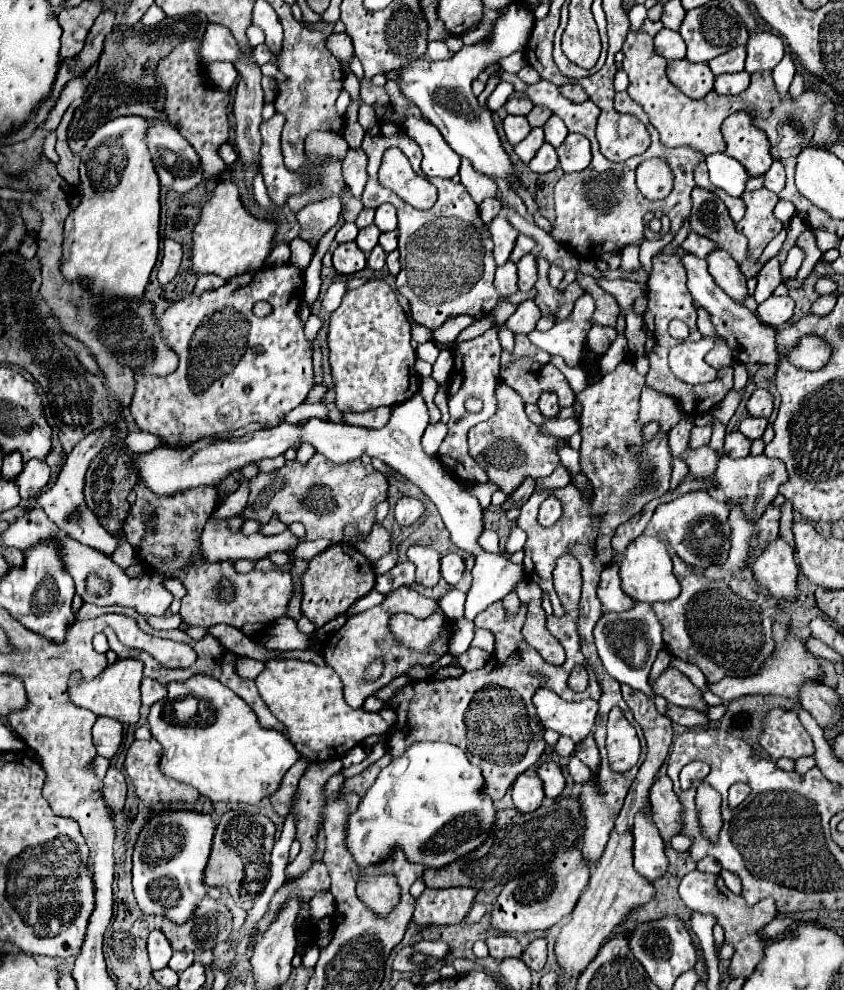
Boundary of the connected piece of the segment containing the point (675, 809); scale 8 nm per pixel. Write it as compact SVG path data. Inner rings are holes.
M667 774L659 776L649 792L651 792L649 800L651 800L655 824L663 836L663 842L669 846L671 838L683 832L683 828L681 828L683 826L683 820L681 820L683 804L679 802L677 794L673 792L673 782Z

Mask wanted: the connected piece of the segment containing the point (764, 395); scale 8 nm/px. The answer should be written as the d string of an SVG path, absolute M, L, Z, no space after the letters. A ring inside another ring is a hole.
M755 390L747 402L749 416L769 418L773 412L773 396L769 390Z

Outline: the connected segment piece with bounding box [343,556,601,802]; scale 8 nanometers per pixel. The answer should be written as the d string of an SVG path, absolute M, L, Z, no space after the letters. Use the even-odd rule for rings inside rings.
M562 556L557 560L553 571L554 587L564 605L565 616L555 618L547 616L547 628L551 630L553 636L563 644L567 652L567 660L561 666L551 666L547 664L539 652L527 646L521 628L525 622L525 612L527 606L521 604L519 614L513 618L507 618L507 610L503 602L495 602L487 606L477 618L475 624L491 630L495 634L495 652L487 660L487 664L475 672L465 672L461 678L447 678L447 680L419 680L403 690L399 690L393 698L393 710L397 712L397 726L395 732L391 734L387 742L387 754L367 766L361 774L345 780L343 792L357 792L365 794L367 788L375 782L377 774L387 766L387 760L393 756L399 756L407 744L413 744L417 740L439 740L439 742L449 742L459 746L471 764L479 766L487 786L485 792L497 802L505 796L505 792L511 788L515 778L523 774L527 768L531 768L543 754L545 750L545 740L543 740L543 726L539 724L535 706L533 706L533 692L541 686L547 684L547 688L555 690L557 696L563 700L575 702L581 698L593 698L598 701L601 696L601 686L597 684L597 678L592 668L586 663L585 656L581 654L581 640L577 632L577 620L579 620L579 596L581 596L581 568L575 556ZM575 665L583 665L589 673L589 690L575 694L567 686L567 678L571 674L571 668ZM529 670L539 670L543 678L529 676ZM433 686L435 692L427 698L423 694L423 688Z

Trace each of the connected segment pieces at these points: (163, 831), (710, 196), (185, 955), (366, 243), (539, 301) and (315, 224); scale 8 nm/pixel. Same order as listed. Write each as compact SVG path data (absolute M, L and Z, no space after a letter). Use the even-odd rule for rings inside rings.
M155 810L141 828L133 852L133 890L139 908L145 914L165 916L175 924L185 924L199 900L207 896L203 882L205 866L211 852L215 824L209 814L195 810ZM167 878L167 886L155 886Z
M693 190L691 230L713 240L719 248L727 250L739 264L747 262L747 238L735 230L733 220L719 196L709 190Z
M183 950L183 952L173 952L173 958L169 960L169 968L175 970L177 974L181 974L185 968L189 968L189 966L193 964L193 958L195 958L195 954L191 954L191 952L187 952L187 950Z
M371 224L371 226L363 228L363 230L359 230L359 236L357 236L355 242L357 242L357 246L359 246L363 252L371 252L371 248L377 246L379 236L381 236L379 228L377 228L375 224Z
M537 256L537 268L539 268L539 280L537 280L537 296L535 304L541 308L543 314L557 314L557 320L563 320L571 314L573 302L583 293L584 289L577 283L573 282L567 286L564 293L557 292L547 278L549 272L549 262L543 256Z
M327 198L309 204L297 212L297 222L301 226L299 238L303 238L313 246L313 254L317 250L319 240L337 224L339 212L341 212L341 202L337 198Z

